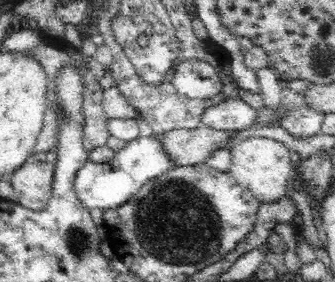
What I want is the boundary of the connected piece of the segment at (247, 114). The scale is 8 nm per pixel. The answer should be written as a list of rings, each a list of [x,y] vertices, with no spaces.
[[[226,99],[205,109],[202,125],[218,131],[241,131],[254,125],[258,110],[242,99]]]

